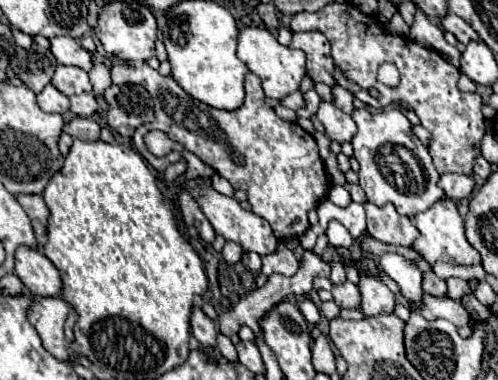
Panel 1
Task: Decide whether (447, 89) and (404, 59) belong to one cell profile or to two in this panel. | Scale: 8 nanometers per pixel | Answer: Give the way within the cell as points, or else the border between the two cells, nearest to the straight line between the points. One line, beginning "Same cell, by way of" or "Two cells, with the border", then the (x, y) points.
Same cell, by way of (428, 68)

